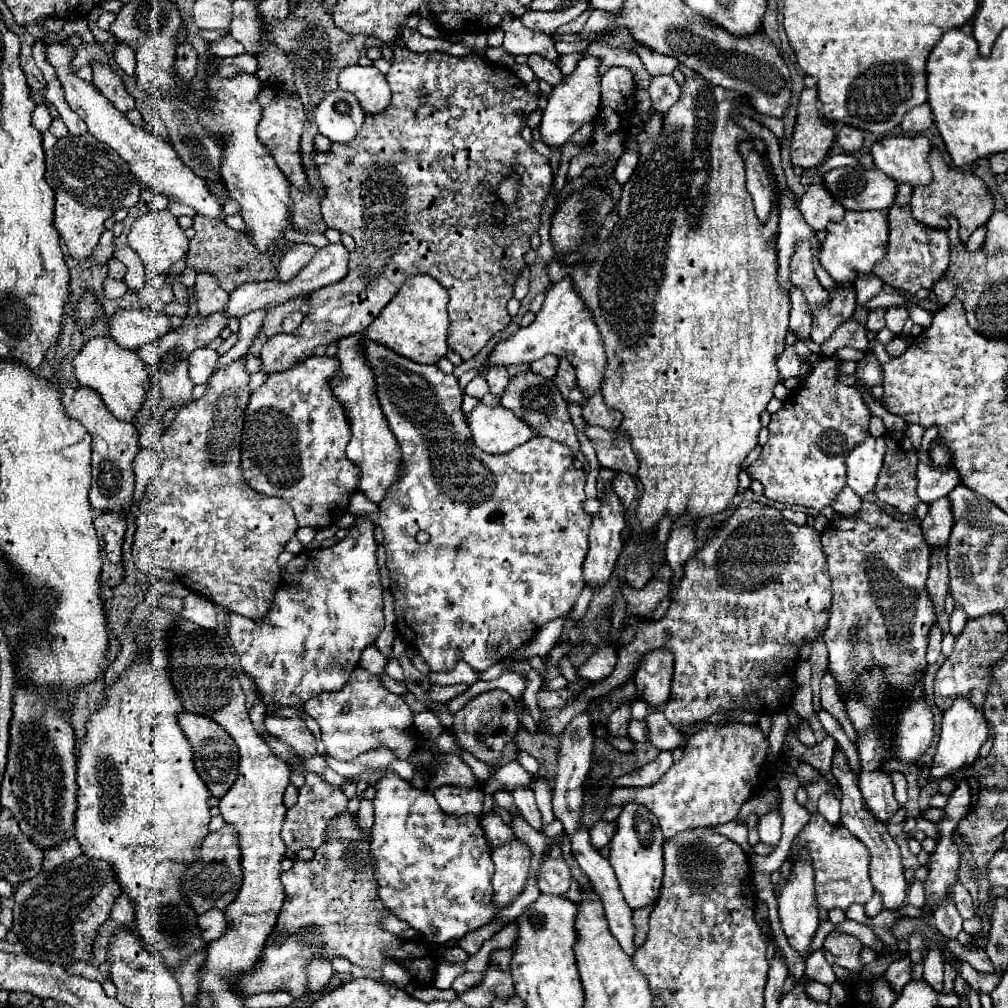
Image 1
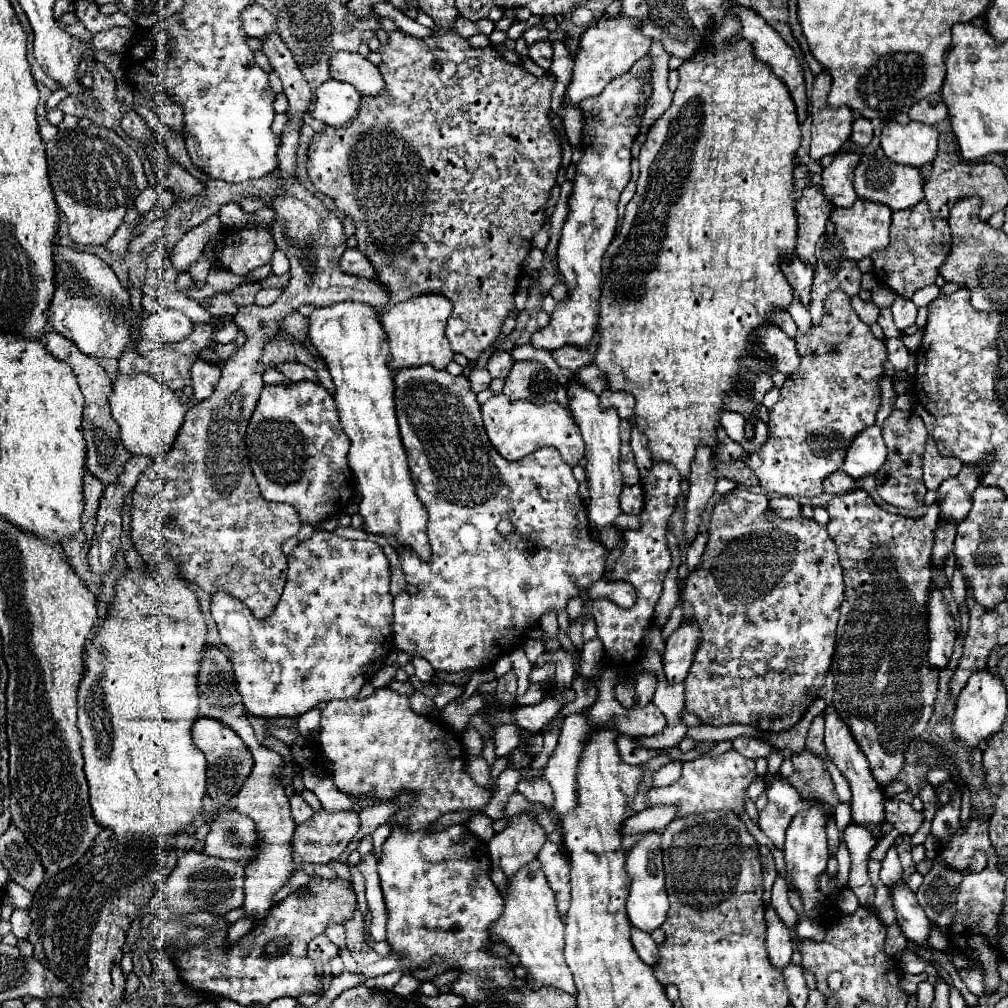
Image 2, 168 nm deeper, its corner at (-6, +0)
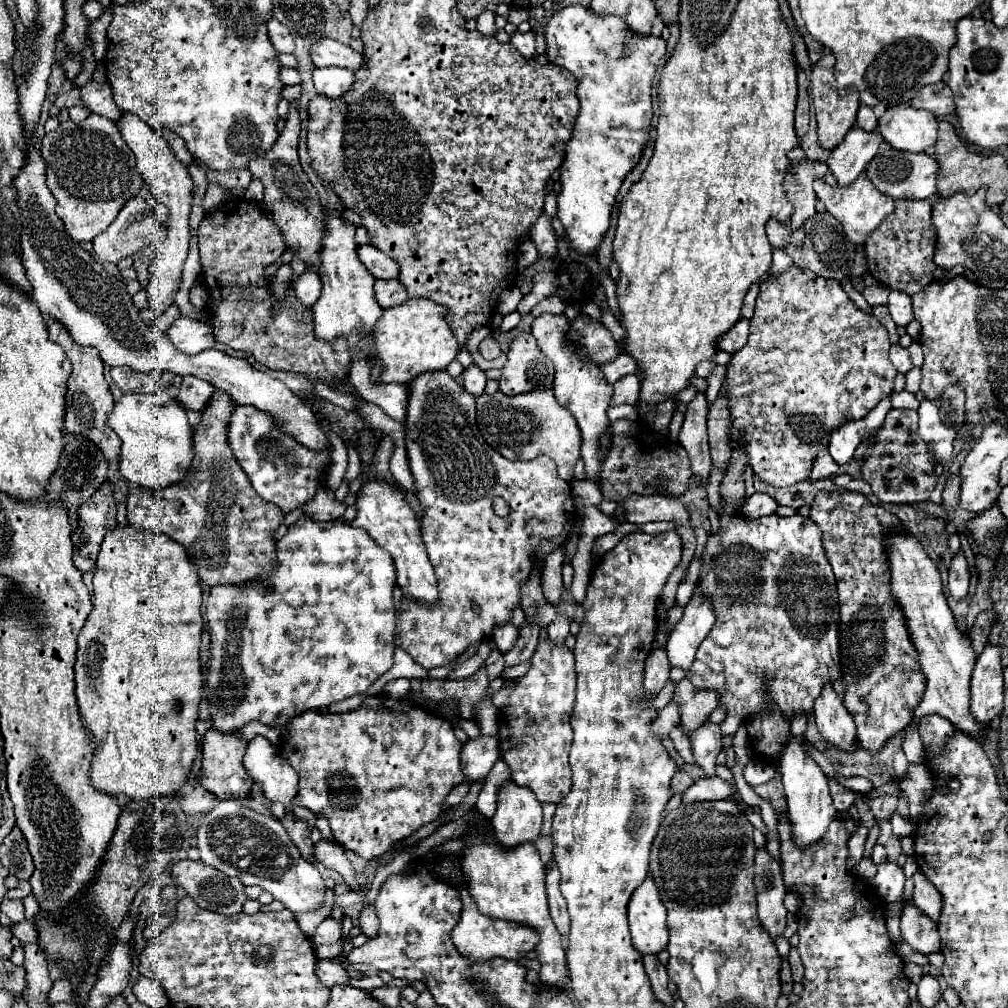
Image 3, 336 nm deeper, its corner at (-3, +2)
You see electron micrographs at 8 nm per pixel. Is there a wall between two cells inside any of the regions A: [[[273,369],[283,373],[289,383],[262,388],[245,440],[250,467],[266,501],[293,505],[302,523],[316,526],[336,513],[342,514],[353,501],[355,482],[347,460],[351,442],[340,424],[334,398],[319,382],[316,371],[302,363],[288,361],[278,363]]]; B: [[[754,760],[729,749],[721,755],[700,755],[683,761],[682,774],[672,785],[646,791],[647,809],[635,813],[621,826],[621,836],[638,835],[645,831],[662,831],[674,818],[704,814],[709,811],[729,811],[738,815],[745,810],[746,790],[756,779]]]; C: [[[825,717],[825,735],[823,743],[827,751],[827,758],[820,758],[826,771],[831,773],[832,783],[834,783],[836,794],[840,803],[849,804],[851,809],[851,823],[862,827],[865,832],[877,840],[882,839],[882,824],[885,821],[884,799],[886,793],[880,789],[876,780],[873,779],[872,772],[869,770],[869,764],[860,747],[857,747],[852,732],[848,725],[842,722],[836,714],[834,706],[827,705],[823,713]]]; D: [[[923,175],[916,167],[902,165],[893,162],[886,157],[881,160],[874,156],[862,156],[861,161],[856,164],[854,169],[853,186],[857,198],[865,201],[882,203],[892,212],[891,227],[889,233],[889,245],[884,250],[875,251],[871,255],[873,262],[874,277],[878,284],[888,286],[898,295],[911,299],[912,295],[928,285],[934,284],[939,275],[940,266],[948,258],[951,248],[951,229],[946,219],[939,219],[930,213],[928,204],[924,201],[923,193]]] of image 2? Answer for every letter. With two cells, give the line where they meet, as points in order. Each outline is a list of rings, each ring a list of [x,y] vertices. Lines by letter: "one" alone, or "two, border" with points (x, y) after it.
A: two, border (318, 381), (297, 380), (289, 382)
B: two, border (647, 809), (656, 805), (668, 805), (675, 810), (675, 817)
C: two, border (827, 757), (849, 784), (851, 791), (850, 804)
D: two, border (923, 200), (919, 200), (908, 208), (897, 209), (893, 212)

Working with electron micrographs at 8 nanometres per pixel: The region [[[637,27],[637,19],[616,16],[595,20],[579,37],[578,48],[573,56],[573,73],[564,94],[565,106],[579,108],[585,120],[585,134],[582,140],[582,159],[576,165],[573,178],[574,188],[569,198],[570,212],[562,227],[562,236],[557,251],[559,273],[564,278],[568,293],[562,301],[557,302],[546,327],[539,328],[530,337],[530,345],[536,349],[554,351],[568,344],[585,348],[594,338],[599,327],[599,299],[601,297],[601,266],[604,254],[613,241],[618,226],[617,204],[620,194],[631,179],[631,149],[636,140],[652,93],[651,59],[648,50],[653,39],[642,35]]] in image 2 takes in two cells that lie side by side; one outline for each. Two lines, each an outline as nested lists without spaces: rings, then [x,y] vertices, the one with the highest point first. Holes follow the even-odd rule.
[[[620,14],[612,19],[602,16],[587,27],[579,37],[578,48],[573,56],[573,73],[563,100],[566,107],[579,108],[584,99],[600,95],[615,77],[627,73],[636,61],[648,54],[653,39],[646,38],[637,27],[637,19]]]
[[[647,54],[636,61],[627,73],[615,77],[600,95],[580,102],[579,110],[585,120],[582,159],[576,165],[574,188],[569,198],[570,212],[557,247],[559,273],[566,281],[568,293],[556,303],[546,327],[532,333],[529,343],[536,349],[550,352],[568,344],[585,348],[597,332],[602,260],[619,224],[616,208],[620,194],[631,179],[631,149],[640,132],[652,83],[651,59]]]

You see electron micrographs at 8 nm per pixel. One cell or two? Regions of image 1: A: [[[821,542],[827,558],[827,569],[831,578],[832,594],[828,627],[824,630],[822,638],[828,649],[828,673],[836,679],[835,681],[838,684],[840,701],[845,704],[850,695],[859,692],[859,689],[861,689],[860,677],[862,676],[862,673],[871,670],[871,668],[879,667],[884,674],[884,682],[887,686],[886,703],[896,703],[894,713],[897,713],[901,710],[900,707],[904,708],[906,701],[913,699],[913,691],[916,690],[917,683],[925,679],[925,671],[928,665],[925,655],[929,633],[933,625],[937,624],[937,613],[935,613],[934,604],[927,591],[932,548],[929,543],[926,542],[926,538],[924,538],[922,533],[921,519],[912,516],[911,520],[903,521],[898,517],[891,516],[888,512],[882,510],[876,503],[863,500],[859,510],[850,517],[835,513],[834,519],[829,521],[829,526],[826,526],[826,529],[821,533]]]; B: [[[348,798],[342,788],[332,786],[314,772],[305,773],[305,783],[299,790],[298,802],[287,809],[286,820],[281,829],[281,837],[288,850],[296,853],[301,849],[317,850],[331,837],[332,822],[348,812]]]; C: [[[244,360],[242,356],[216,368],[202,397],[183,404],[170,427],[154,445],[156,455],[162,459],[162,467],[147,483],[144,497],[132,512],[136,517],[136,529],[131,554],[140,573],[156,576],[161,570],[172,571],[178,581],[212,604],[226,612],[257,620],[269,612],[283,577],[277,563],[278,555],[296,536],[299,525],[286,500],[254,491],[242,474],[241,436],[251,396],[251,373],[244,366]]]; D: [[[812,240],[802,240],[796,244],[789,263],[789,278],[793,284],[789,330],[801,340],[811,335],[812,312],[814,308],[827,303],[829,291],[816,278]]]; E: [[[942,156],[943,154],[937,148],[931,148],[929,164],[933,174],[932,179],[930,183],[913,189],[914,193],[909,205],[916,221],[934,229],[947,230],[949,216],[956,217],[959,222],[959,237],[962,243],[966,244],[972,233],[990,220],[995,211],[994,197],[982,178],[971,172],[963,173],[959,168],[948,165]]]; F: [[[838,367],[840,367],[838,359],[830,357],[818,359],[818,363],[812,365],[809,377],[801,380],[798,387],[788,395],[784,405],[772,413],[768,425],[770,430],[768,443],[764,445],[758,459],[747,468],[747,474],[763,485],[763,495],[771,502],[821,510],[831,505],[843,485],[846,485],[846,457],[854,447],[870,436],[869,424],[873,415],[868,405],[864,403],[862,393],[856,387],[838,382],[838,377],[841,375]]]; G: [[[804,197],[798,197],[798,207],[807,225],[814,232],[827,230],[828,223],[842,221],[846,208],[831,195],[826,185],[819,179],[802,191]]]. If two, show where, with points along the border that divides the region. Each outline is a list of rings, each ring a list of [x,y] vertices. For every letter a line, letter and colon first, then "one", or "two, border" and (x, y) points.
A: one
B: one
C: one
D: two, border (793, 286), (796, 285), (802, 291), (810, 310)
E: one
F: one
G: one

